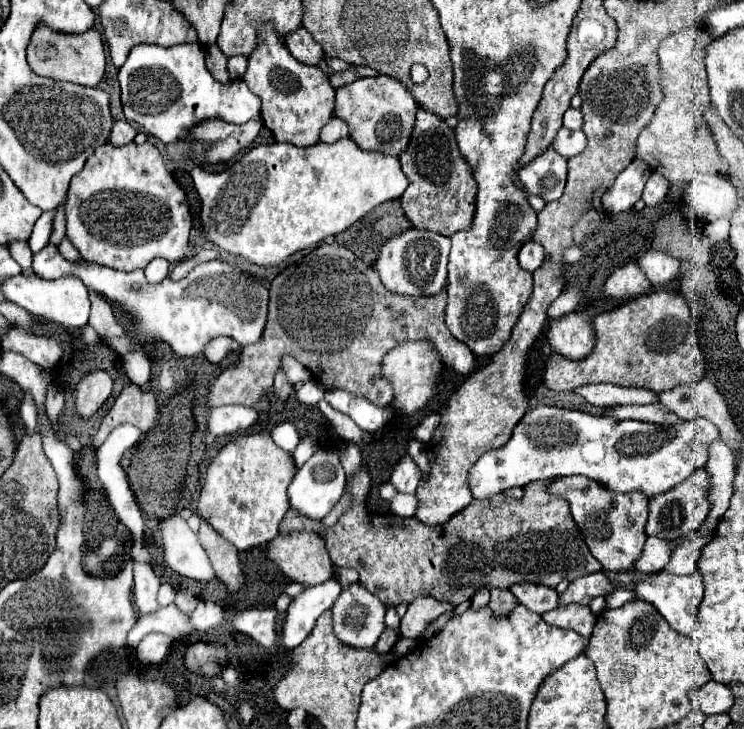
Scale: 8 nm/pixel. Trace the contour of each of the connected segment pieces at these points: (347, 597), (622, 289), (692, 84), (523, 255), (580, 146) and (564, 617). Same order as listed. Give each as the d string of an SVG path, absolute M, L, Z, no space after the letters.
M358 582L342 590L332 612L338 612L334 632L348 646L372 648L384 630L384 604Z
M634 262L616 268L604 284L604 292L612 298L636 298L640 294L646 294L648 290L650 290L650 280Z
M698 26L676 32L658 48L660 68L662 68L662 86L664 100L660 102L652 122L638 136L636 156L642 158L654 172L666 176L672 184L686 182L690 184L696 174L726 174L728 162L716 152L716 142L708 124L704 124L704 108L710 108L710 90L706 84L704 68L704 48L714 38Z
M532 240L526 242L518 252L518 264L528 272L534 272L536 268L540 268L542 260L544 260L544 248Z
M560 128L560 132L556 134L552 146L556 148L556 152L560 152L566 158L572 158L580 152L584 152L586 148L586 136L582 130L568 130L568 128Z
M584 604L558 606L558 608L550 610L550 612L544 612L542 618L548 624L568 626L568 628L580 632L584 638L590 638L592 628L594 628L594 620L596 620L596 616L590 612L590 606L584 606Z

